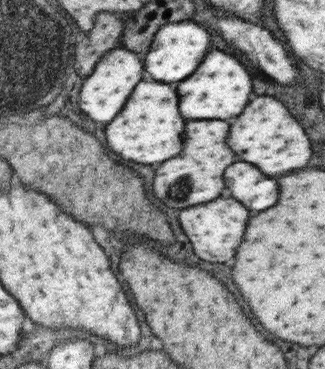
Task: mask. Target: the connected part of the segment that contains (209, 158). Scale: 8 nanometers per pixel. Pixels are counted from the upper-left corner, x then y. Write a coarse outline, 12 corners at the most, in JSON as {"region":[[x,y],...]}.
{"region":[[190,122],[186,154],[154,194],[172,208],[222,198],[238,154],[232,122]]}

